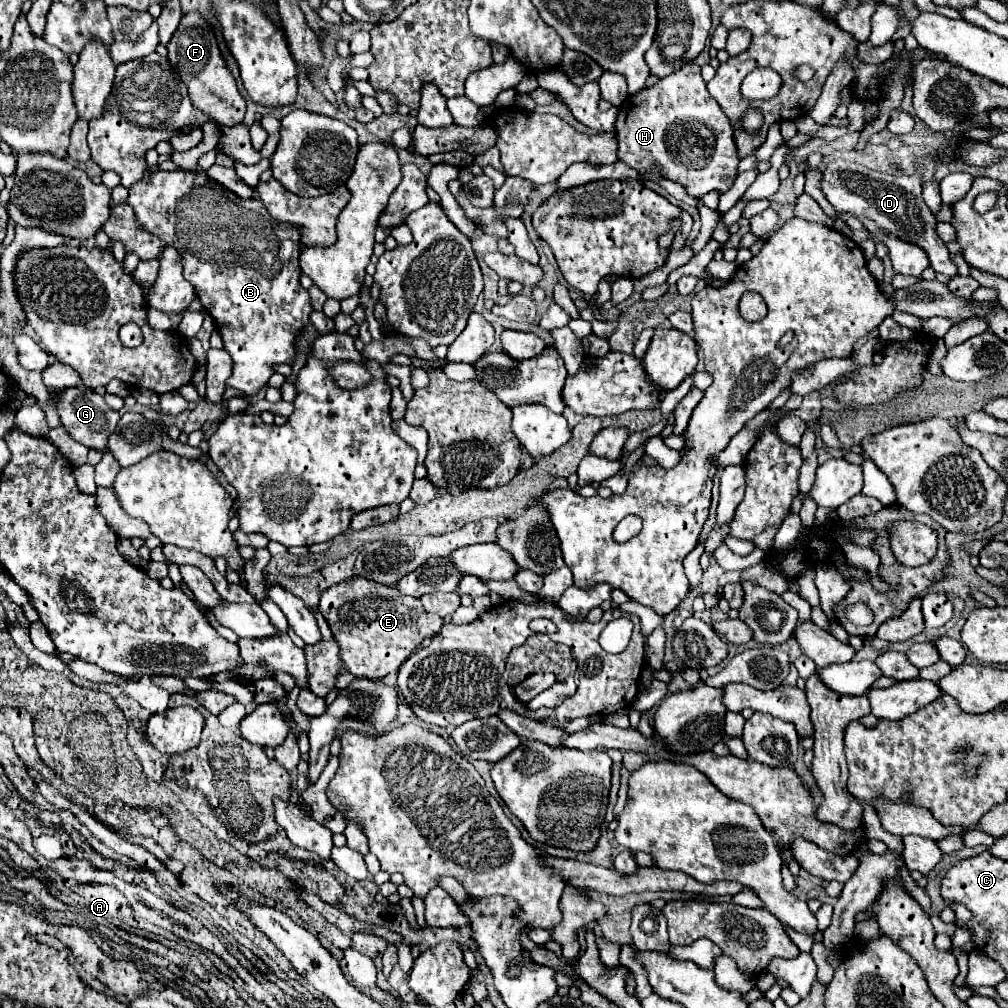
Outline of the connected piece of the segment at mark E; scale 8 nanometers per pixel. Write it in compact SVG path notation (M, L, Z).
M348 578L344 582L328 588L326 592L322 592L318 608L320 608L322 616L326 618L330 630L340 646L340 656L342 656L348 672L358 678L368 678L368 680L382 680L386 674L396 672L400 668L400 664L420 646L420 642L424 638L436 636L442 628L442 618L424 612L418 598L404 596L394 586L376 584L366 578Z

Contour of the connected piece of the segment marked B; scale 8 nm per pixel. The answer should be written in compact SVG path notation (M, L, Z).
M158 170L148 182L140 180L132 184L128 204L136 214L138 228L152 232L164 246L174 246L180 252L184 278L194 286L204 310L214 318L216 330L224 340L224 350L234 360L232 376L226 382L228 386L244 392L246 396L254 396L268 384L276 364L294 364L298 336L308 324L312 324L310 312L314 308L310 304L308 290L304 290L298 280L302 242L284 238L284 230L280 230L290 228L290 224L276 224L260 200L242 200L222 184L216 184L216 180L208 180L204 172Z

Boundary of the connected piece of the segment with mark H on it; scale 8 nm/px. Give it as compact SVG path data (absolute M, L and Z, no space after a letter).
M690 62L678 72L666 76L664 80L656 82L650 88L644 88L638 94L632 94L624 100L624 104L618 108L618 120L616 120L616 138L618 138L618 158L628 164L630 168L640 172L640 178L644 178L644 172L648 166L658 162L662 166L662 176L674 182L680 182L686 186L688 194L692 198L704 196L710 190L726 192L734 178L738 168L738 156L736 156L736 144L734 144L734 128L728 116L722 112L720 104L708 94L706 82L702 80L700 66Z

